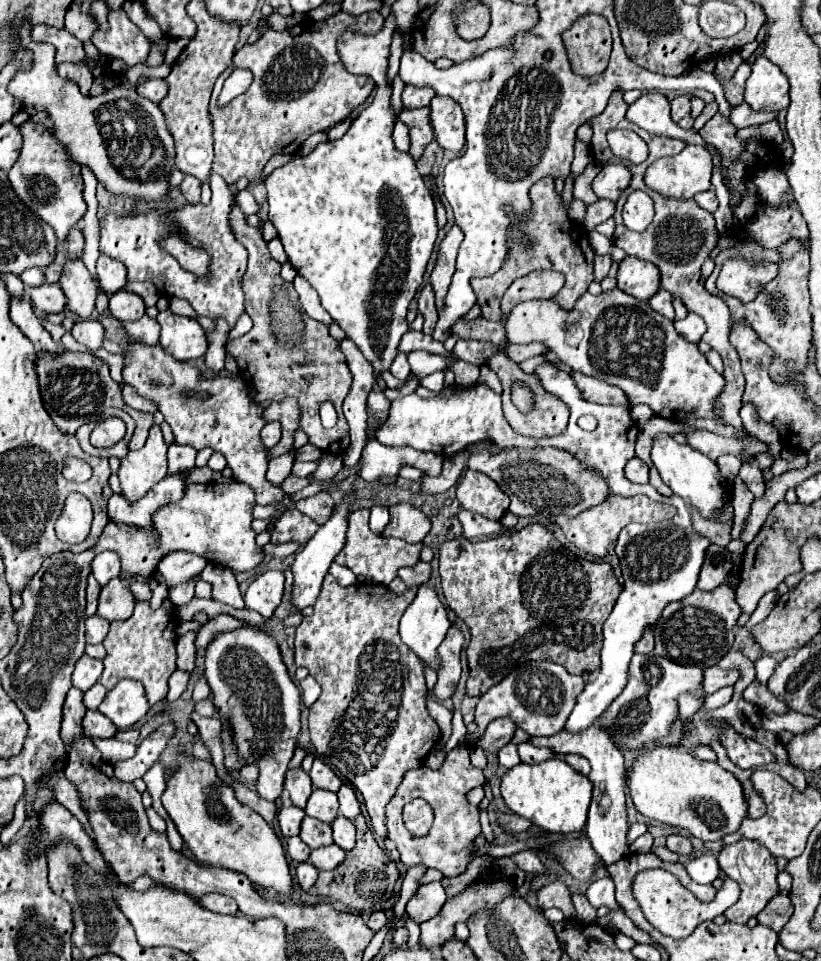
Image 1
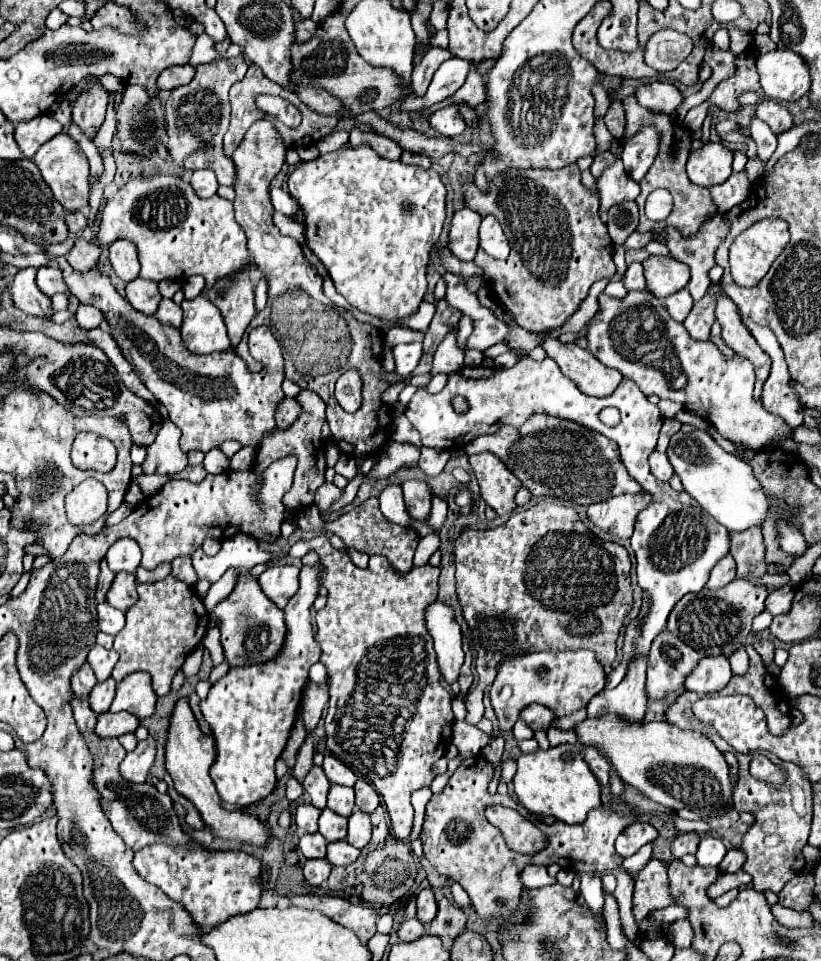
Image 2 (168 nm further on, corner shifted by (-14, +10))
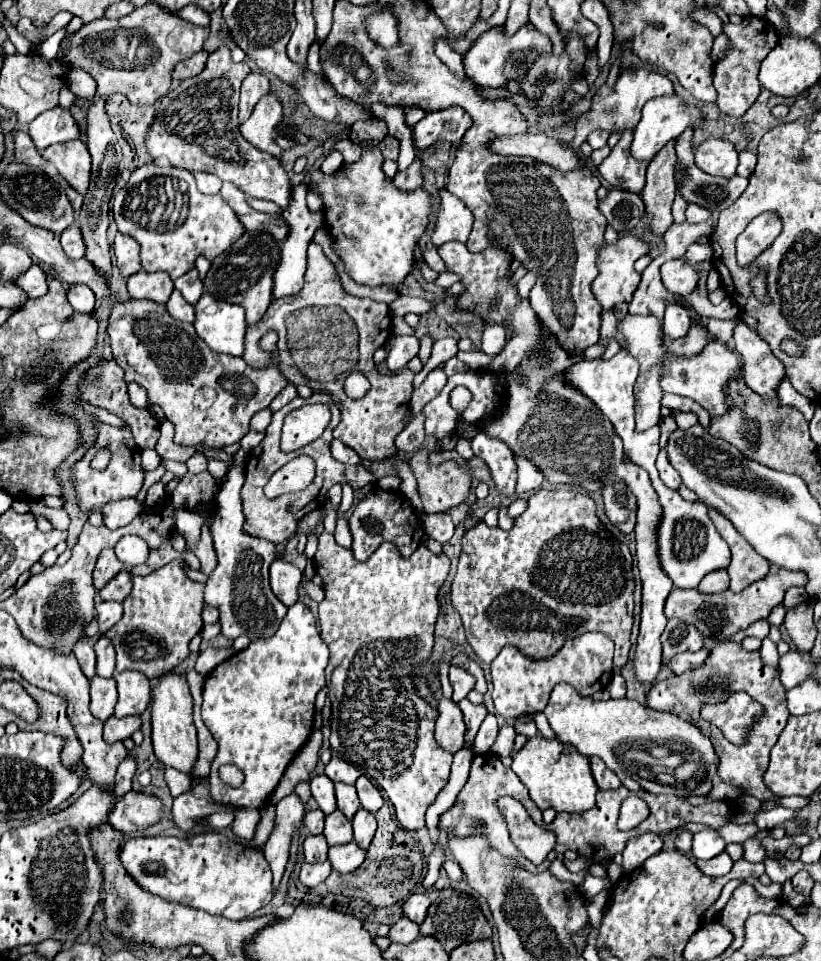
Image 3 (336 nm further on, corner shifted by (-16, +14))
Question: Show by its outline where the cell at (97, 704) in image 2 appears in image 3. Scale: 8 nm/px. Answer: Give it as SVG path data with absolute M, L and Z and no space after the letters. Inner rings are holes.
M94 676L90 680L90 712L106 722L112 714L114 714L114 706L116 706L116 680L114 678L100 678L100 676Z

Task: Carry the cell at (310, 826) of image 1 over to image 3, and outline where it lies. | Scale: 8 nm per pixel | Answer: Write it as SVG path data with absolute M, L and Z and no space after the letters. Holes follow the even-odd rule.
M334 810L332 814L326 816L324 836L326 836L330 846L348 844L352 840L352 824L350 824L350 820L340 810Z

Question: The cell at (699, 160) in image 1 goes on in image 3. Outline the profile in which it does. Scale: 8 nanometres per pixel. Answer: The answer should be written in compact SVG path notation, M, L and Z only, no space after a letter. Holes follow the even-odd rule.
M708 138L694 150L696 166L712 176L732 178L738 168L738 152L724 138Z

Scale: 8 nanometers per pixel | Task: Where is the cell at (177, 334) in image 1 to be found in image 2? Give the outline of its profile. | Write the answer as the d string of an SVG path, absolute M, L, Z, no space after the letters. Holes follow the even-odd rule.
M200 294L194 300L184 300L182 310L182 340L188 350L194 354L212 354L232 348L222 314L206 296Z

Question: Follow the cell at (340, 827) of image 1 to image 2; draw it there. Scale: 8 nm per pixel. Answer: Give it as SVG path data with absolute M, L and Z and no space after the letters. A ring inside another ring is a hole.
M358 808L352 812L352 816L348 818L350 826L348 826L348 836L346 840L356 846L356 848L364 848L370 842L370 834L372 834L372 824L370 824L370 816L360 812Z

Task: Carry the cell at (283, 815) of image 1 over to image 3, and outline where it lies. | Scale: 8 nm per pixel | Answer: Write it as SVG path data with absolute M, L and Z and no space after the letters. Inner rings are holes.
M310 810L310 812L306 812L304 826L310 830L310 834L322 834L322 828L324 828L324 812L322 810Z

